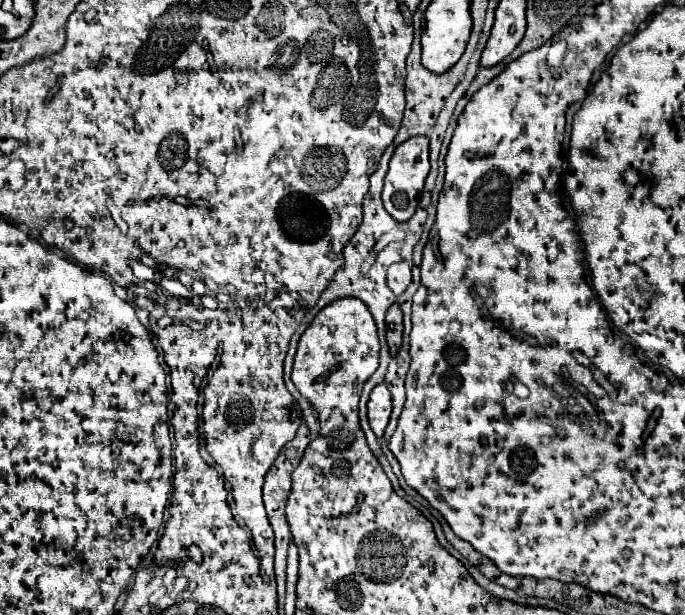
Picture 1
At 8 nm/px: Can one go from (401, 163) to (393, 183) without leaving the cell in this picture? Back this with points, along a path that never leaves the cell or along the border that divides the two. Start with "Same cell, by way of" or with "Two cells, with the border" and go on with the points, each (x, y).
Same cell, by way of (399, 174)

